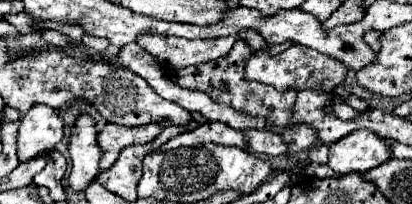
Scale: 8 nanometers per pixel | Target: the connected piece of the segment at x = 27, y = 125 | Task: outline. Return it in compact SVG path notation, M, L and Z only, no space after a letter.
M32 106L18 130L18 160L28 162L54 150L64 136L64 122L48 106Z

